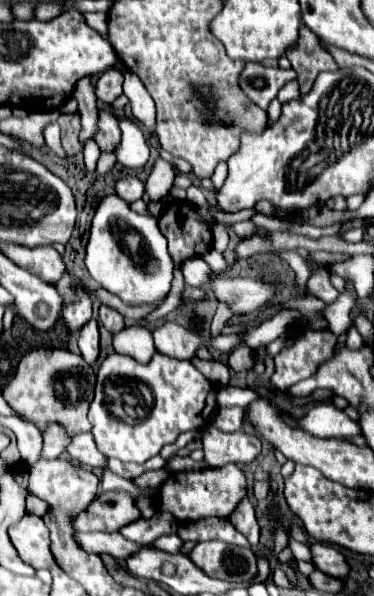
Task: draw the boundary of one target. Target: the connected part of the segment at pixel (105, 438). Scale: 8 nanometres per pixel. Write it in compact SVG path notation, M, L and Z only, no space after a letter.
M111 353L99 365L95 399L89 407L93 437L107 457L119 461L145 463L157 455L163 445L191 429L207 427L217 407L217 391L193 365L185 359L171 359L155 353L147 365L137 363L129 355Z

